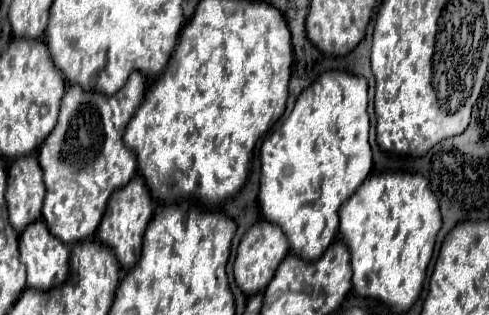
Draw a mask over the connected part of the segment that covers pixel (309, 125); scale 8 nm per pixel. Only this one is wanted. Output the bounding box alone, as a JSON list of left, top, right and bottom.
[260,72,372,260]

